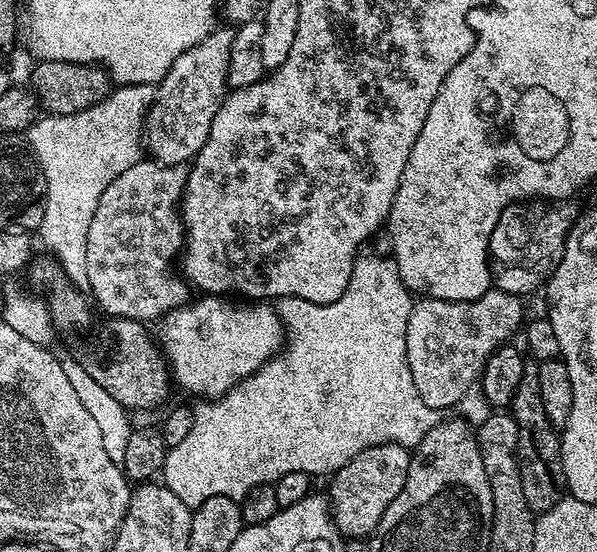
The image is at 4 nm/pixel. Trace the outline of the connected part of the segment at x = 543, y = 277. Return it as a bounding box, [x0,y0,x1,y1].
[487,202,573,298]

